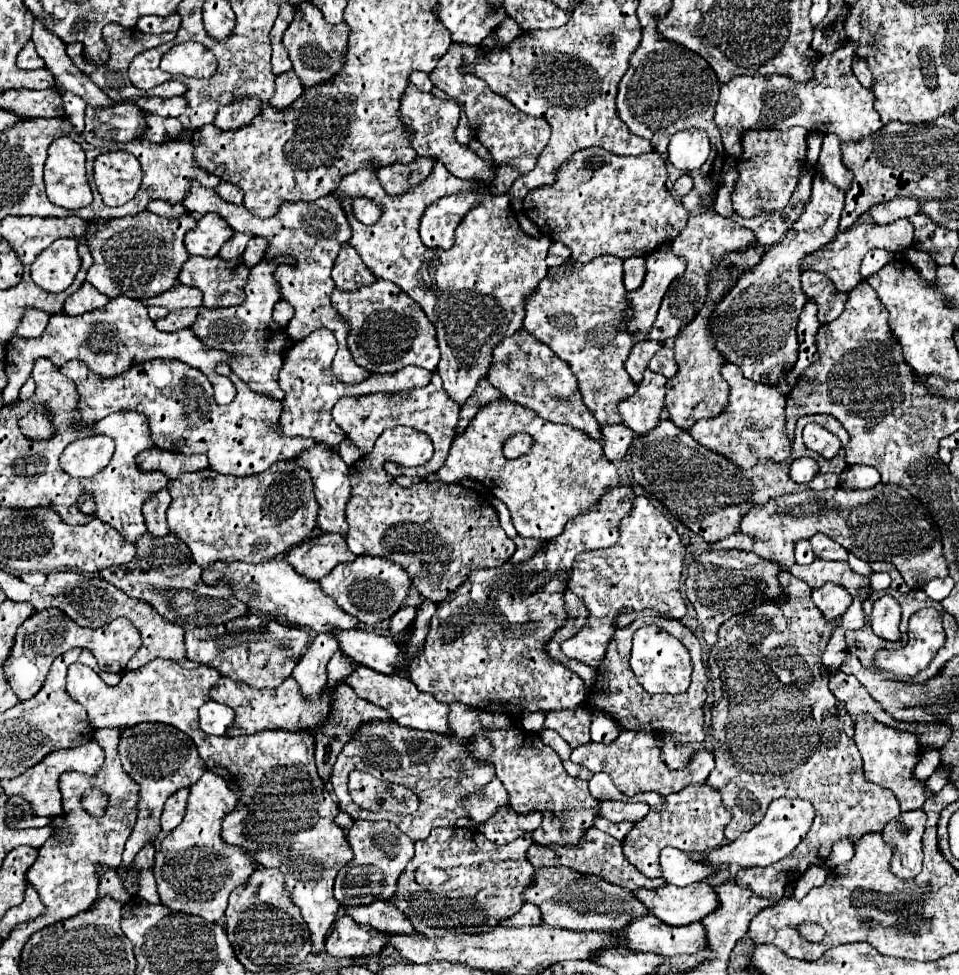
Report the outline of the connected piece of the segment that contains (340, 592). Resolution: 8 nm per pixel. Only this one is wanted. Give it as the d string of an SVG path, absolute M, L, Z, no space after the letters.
M358 556L354 562L338 564L328 576L318 580L318 584L324 590L324 594L332 596L344 612L368 626L388 620L402 606L412 586L410 576L398 564L374 556Z

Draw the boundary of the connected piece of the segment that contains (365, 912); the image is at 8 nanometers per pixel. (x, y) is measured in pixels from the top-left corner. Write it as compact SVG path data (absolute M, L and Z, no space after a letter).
M374 900L372 904L366 906L346 906L346 914L360 924L368 924L376 928L378 932L390 932L390 934L414 932L408 918L396 906L390 906L384 900Z

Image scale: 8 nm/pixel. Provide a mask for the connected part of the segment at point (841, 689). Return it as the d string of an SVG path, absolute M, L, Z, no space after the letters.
M842 671L831 673L829 676L829 687L846 706L846 710L854 716L858 714L872 714L874 720L882 722L882 724L888 724L888 726L894 726L894 720L892 716L888 716L880 704L876 704L872 700L872 696L868 696L868 690L858 684L858 680L852 675L847 675Z

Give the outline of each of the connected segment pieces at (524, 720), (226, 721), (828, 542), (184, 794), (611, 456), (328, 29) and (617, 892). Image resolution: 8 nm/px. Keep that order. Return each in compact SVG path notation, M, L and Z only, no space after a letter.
M538 712L538 714L526 714L526 716L520 718L520 726L522 726L524 730L536 732L536 730L544 724L544 716L546 716L546 714L542 714L542 712Z
M206 702L200 708L200 728L206 734L214 734L214 736L226 736L228 728L232 728L234 724L234 712L232 708L220 704L220 702Z
M824 534L812 536L810 546L812 546L816 558L824 558L824 560L846 560L848 558L848 552L844 552L844 548L840 548L840 544L836 544L832 538L828 538Z
M188 788L174 792L166 800L164 812L162 812L162 830L164 832L172 832L182 822L184 814L186 814L186 802L188 802Z
M614 424L614 426L600 426L602 432L602 448L604 448L604 456L610 462L622 460L626 456L628 446L632 444L632 438L636 436L630 428L622 426L622 424Z
M304 2L296 6L294 20L284 32L284 48L292 60L292 70L298 74L302 88L314 88L322 82L332 80L340 74L346 58L346 46L348 46L348 34L350 28L346 22L340 24L328 24L322 16L322 12L312 4Z
M540 868L528 888L524 888L524 900L532 902L542 912L542 922L552 928L566 930L598 930L610 932L626 926L630 920L648 914L644 904L640 904L626 888L608 884L598 876L584 876L572 872L572 868Z

